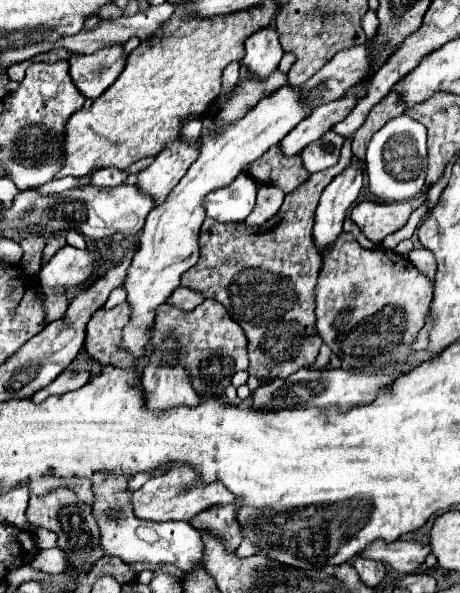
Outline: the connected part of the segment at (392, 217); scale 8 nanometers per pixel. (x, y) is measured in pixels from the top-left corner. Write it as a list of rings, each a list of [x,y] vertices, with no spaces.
[[[424,190],[421,196],[413,201],[389,203],[389,205],[363,201],[351,209],[349,217],[371,243],[379,245],[389,233],[399,231],[407,223],[409,215],[425,201],[427,193],[428,191]]]

